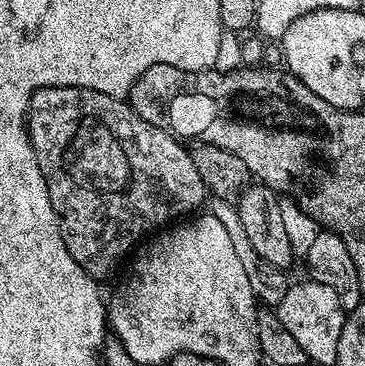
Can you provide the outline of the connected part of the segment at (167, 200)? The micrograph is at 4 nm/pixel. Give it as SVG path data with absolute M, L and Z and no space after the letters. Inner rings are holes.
M46 86L41 88L31 96L31 103L27 109L27 131L31 137L31 147L36 150L35 164L41 168L43 185L49 192L51 212L59 217L59 227L61 236L65 240L65 248L69 248L69 256L73 256L73 260L77 260L77 264L81 264L81 268L85 268L85 272L96 280L102 279L102 274L109 273L123 257L126 259L136 249L137 244L142 243L152 232L158 231L184 216L194 215L195 206L202 204L203 197L205 197L204 202L208 197L207 185L201 180L201 175L197 173L191 150L183 147L186 145L169 132L141 120L141 116L137 116L137 112L132 110L124 99L114 98L112 94L90 90L88 86Z

